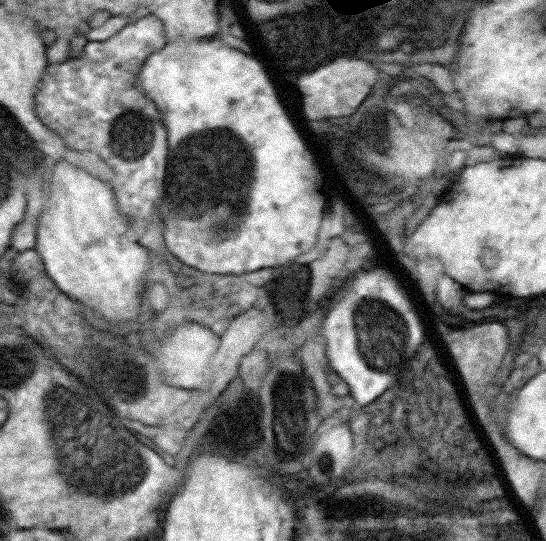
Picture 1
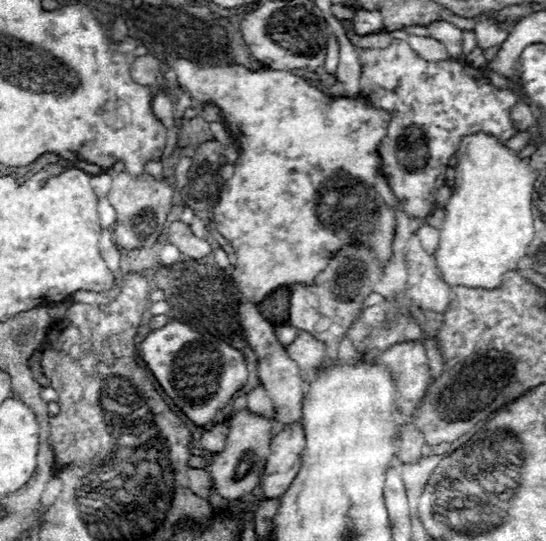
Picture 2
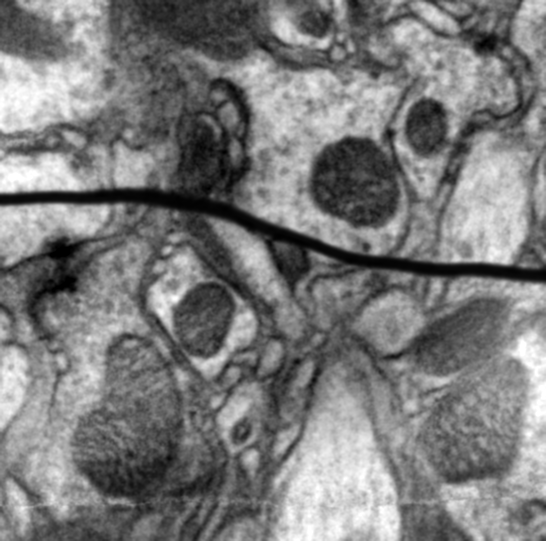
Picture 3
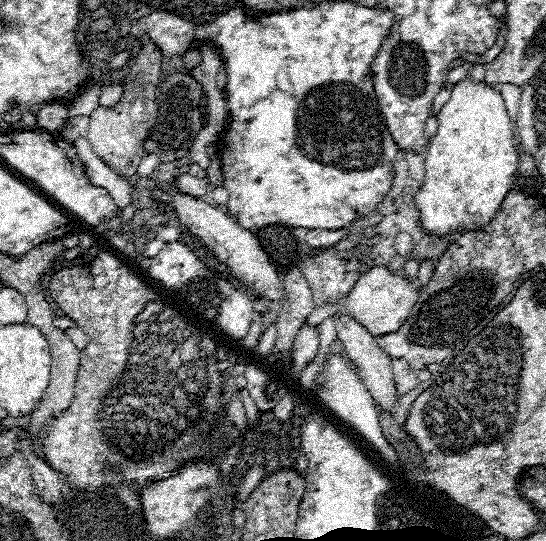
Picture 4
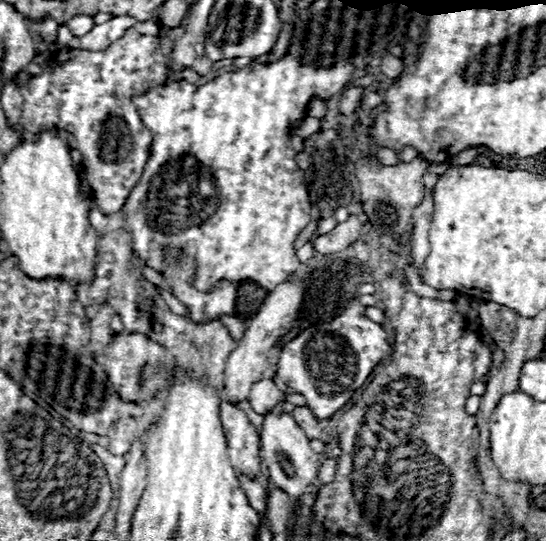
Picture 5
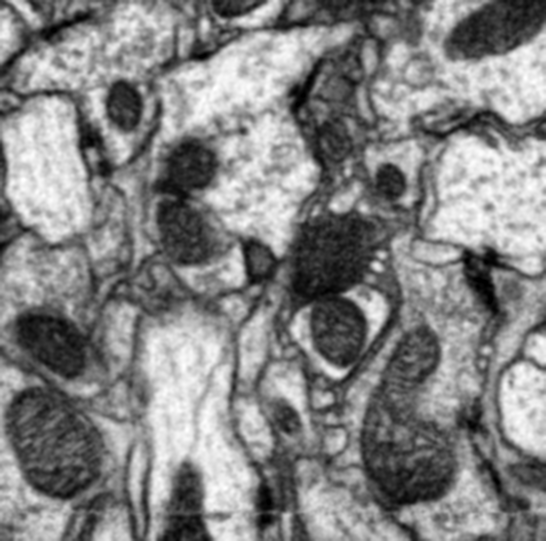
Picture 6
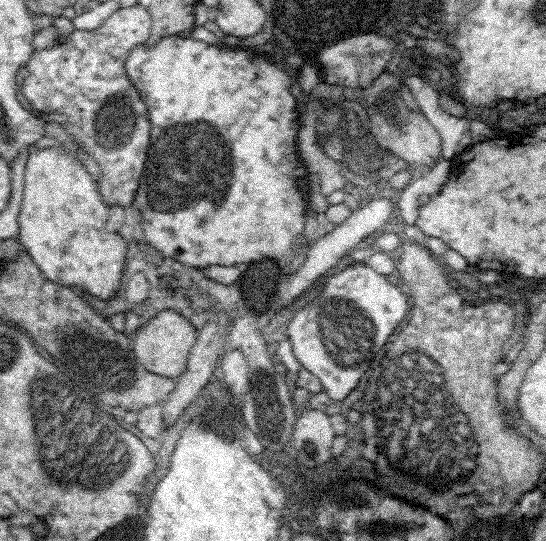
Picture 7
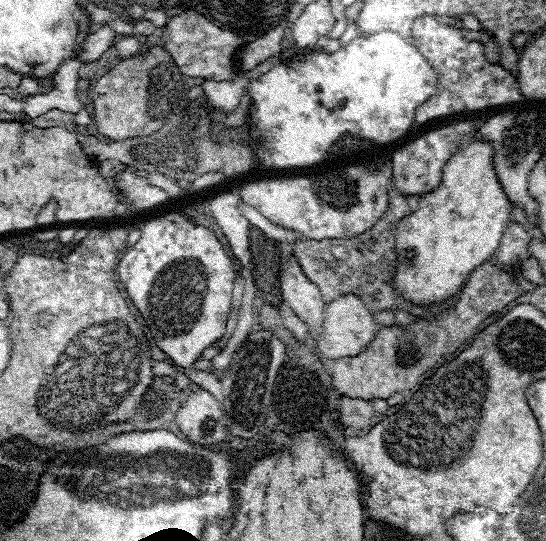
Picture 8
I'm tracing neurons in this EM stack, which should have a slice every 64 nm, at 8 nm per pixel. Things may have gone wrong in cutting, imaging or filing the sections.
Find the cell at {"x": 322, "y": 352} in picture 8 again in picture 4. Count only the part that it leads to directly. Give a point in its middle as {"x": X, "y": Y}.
{"x": 381, "y": 302}

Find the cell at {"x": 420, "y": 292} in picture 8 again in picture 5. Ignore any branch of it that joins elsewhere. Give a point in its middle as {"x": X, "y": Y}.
{"x": 44, "y": 218}

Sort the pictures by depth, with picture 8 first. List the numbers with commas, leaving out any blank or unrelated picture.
8, 1, 7, 4, 3, 5, 2, 6

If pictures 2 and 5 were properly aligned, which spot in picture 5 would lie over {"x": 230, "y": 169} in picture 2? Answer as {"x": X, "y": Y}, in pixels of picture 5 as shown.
{"x": 298, "y": 159}

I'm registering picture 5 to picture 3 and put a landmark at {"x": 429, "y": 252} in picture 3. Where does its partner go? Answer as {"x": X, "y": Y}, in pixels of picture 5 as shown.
{"x": 106, "y": 263}

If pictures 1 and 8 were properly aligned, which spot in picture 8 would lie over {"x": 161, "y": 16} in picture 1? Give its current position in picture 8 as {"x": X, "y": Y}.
{"x": 413, "y": 13}

